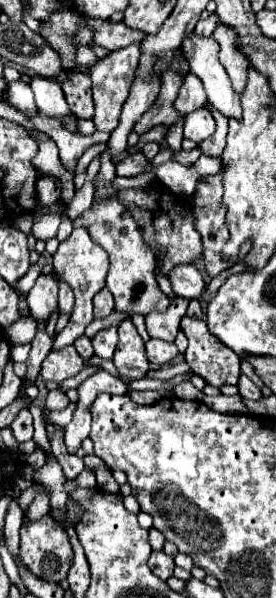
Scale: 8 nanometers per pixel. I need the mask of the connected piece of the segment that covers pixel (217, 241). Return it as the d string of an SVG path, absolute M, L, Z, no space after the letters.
M221 173L209 175L205 183L197 187L195 193L195 229L203 237L203 261L205 269L211 277L219 275L223 269L231 267L227 261L221 259L221 249L229 239L229 231L223 223L225 207L221 205L223 185L221 185Z

